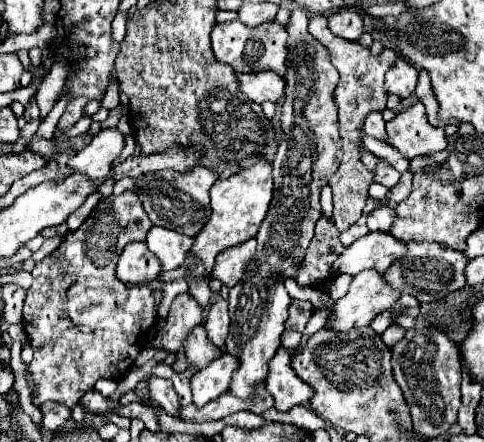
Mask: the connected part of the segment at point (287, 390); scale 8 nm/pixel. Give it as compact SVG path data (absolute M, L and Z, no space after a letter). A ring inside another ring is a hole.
M280 348L278 356L270 360L266 390L274 396L276 408L280 412L286 412L296 404L308 402L314 396L314 390L304 380L298 380L298 376L294 376L294 370L290 368L290 352L286 348Z

